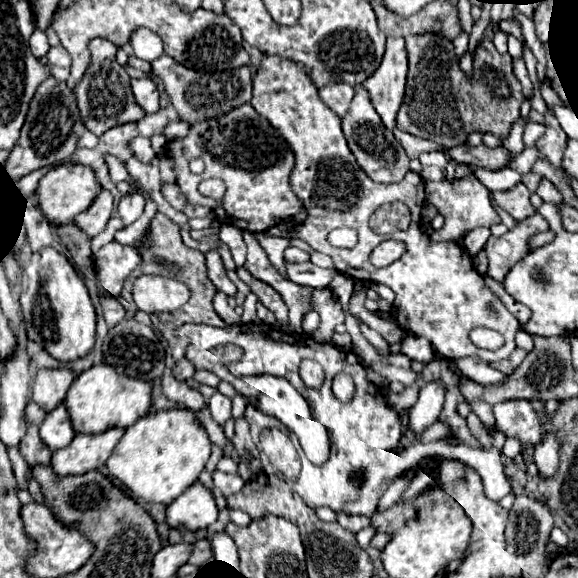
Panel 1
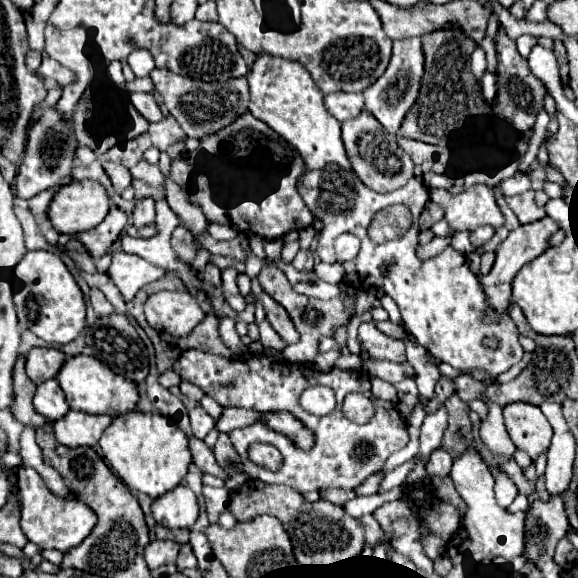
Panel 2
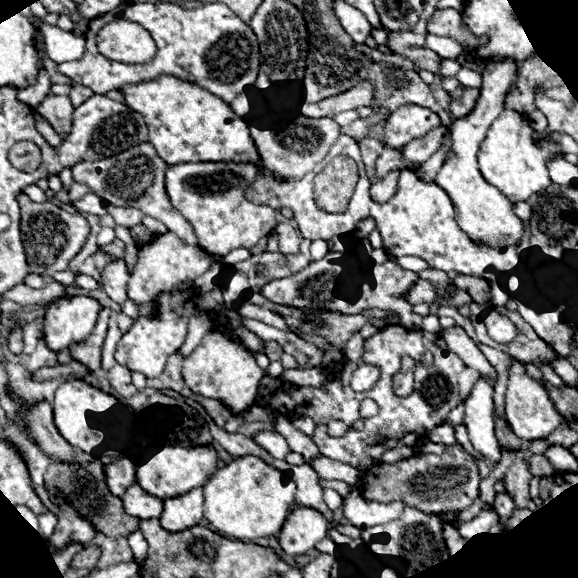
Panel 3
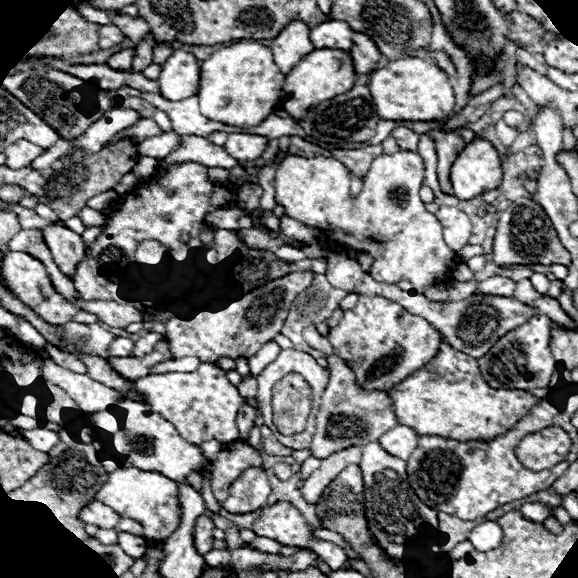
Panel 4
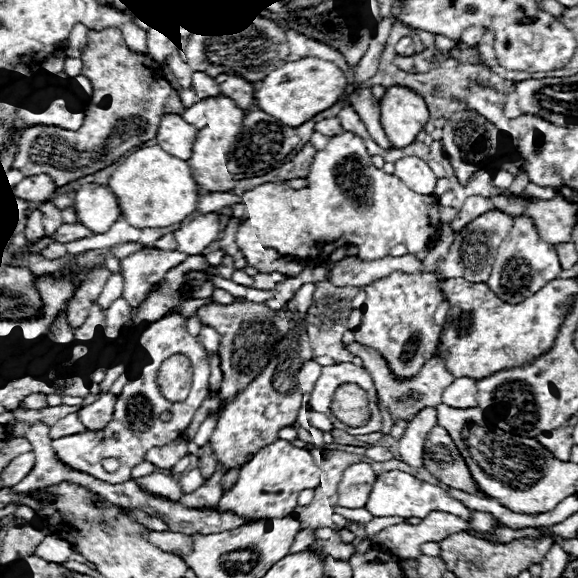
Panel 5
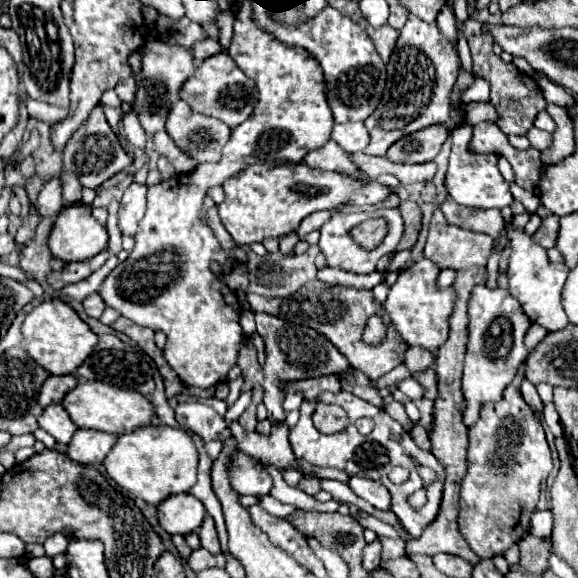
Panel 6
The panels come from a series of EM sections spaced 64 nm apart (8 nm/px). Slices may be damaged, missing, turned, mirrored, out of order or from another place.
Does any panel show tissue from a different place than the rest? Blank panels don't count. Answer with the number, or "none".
none

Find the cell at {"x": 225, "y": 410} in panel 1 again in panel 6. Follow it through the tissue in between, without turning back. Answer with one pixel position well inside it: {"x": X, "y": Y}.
{"x": 205, "y": 422}

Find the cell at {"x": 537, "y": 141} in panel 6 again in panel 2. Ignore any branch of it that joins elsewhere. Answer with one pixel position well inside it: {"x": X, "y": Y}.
{"x": 564, "y": 149}

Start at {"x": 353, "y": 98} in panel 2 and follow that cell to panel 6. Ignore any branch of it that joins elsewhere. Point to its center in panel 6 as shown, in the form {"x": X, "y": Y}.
{"x": 352, "y": 136}

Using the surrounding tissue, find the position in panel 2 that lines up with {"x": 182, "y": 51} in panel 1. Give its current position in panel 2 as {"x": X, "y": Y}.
{"x": 174, "y": 60}

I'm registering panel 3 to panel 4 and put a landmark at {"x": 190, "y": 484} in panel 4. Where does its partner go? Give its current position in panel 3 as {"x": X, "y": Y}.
{"x": 461, "y": 153}

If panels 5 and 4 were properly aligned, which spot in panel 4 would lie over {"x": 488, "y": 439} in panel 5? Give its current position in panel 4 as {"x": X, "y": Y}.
{"x": 394, "y": 494}

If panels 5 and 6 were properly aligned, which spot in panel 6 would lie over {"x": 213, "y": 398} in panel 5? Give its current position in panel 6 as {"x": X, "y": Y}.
{"x": 347, "y": 383}

